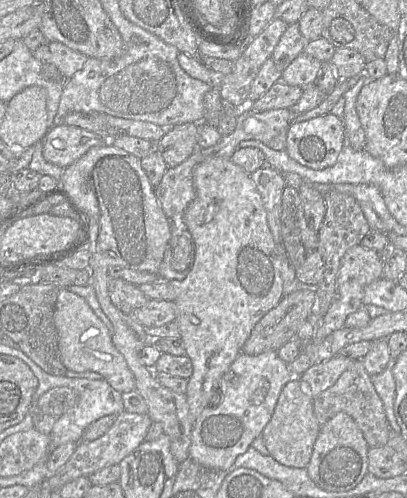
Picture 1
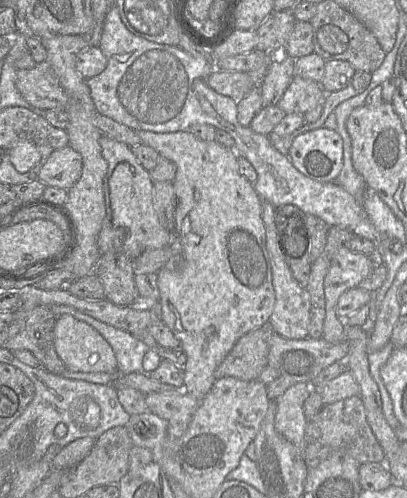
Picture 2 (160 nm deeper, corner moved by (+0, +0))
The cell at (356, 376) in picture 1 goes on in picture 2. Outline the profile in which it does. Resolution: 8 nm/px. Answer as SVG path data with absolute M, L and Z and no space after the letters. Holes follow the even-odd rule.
M360 395L324 405L307 422L304 449L304 461L307 468L315 468L320 462L329 457L333 451L339 451L352 457L359 465L368 462L385 462L384 451L368 424L365 407Z

